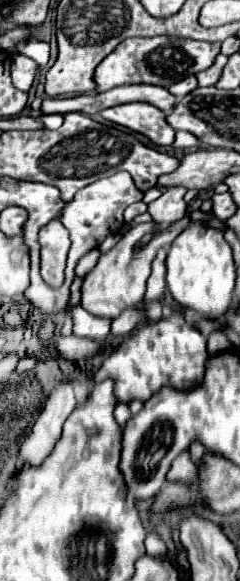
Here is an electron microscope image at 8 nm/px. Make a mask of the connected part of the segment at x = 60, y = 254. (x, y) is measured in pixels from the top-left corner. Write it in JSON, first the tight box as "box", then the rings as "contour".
{"box":[40,218,70,288],"contour":[[[58,218],[52,220],[40,232],[40,254],[42,254],[42,278],[48,286],[56,288],[64,280],[66,254],[70,248],[68,230],[62,228]]]}

